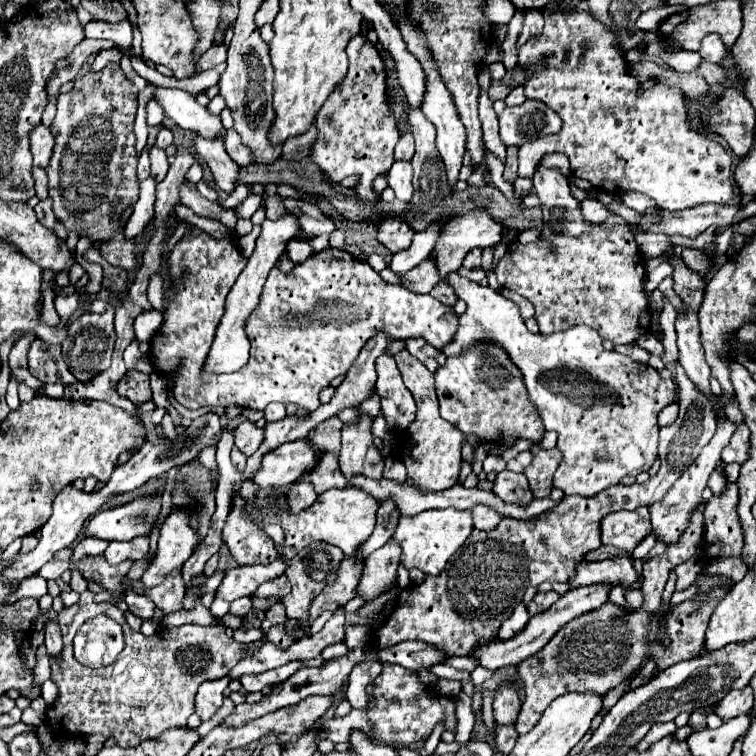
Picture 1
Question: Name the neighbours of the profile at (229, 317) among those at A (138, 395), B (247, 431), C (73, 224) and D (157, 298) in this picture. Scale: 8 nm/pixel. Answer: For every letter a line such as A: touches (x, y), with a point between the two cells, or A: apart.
A: apart
B: apart
C: apart
D: apart

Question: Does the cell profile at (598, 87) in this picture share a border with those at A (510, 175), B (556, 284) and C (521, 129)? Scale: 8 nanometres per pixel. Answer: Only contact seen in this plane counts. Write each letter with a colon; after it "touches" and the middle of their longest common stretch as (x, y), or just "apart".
A: touches (518, 162)
B: touches (535, 171)
C: touches (553, 111)

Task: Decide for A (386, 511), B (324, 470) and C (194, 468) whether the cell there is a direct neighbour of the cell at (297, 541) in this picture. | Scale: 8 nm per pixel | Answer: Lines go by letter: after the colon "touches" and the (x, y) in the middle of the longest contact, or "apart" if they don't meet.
A: touches (373, 528)
B: touches (332, 489)
C: apart

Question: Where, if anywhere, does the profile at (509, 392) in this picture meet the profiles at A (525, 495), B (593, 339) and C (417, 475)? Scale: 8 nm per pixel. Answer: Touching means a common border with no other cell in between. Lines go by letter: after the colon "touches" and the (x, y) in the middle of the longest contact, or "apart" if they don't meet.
A: touches (528, 484)
B: touches (514, 366)
C: touches (439, 410)

